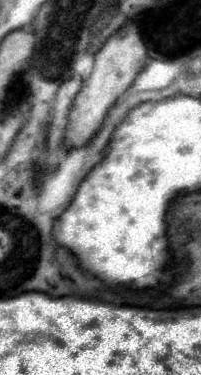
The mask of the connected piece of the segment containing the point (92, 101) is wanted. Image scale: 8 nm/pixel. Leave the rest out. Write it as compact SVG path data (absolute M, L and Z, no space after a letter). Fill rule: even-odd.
M125 23L115 35L111 35L105 45L95 53L95 65L91 75L85 79L83 89L73 101L71 113L69 113L69 125L67 125L67 147L81 147L85 145L95 131L101 127L103 117L107 109L115 103L115 99L125 93L135 77L141 73L147 61L147 45L143 41L143 35L139 33L139 25L135 23Z

